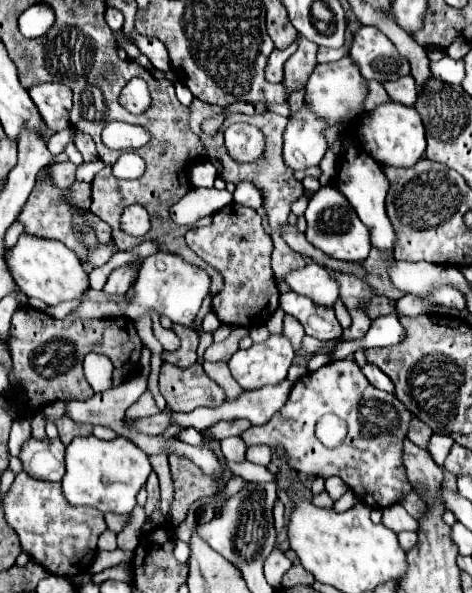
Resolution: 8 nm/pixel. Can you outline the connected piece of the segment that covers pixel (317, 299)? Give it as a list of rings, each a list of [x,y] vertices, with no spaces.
[[[313,262],[291,272],[287,276],[287,284],[292,291],[311,298],[317,305],[333,306],[339,298],[339,284],[333,274]]]

